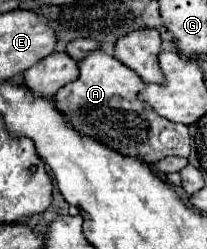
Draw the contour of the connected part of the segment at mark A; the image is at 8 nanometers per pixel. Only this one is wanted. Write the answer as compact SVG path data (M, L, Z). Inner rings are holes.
M102 50L88 52L78 62L78 70L80 76L54 96L56 110L76 132L94 138L122 156L138 158L146 164L154 164L166 156L186 158L190 154L188 126L170 122L158 116L148 104L140 102L138 90L142 90L144 82L134 70Z

